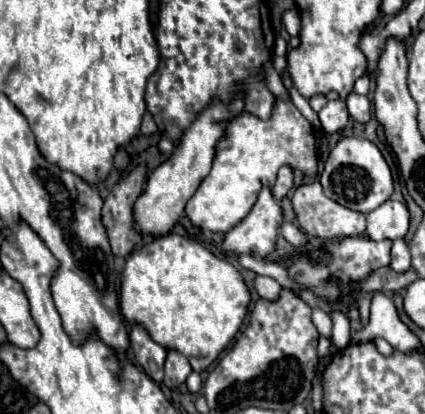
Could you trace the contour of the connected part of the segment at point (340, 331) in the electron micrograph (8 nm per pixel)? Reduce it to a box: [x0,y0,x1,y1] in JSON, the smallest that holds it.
[331,312,351,350]

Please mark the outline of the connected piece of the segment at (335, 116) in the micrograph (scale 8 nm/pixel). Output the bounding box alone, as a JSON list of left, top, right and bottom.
[319,100,349,134]

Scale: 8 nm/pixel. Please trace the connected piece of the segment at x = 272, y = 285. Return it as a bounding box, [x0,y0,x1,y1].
[253,276,281,300]

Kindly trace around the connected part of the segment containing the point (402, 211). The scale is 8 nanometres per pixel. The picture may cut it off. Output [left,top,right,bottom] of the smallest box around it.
[367,200,409,240]

